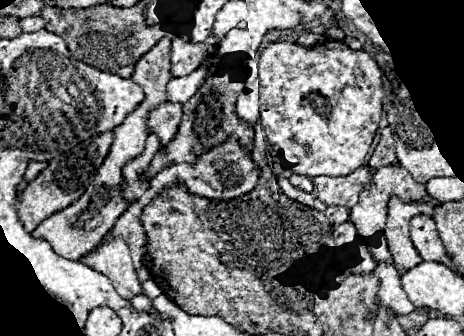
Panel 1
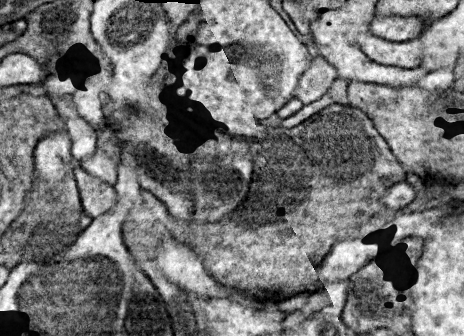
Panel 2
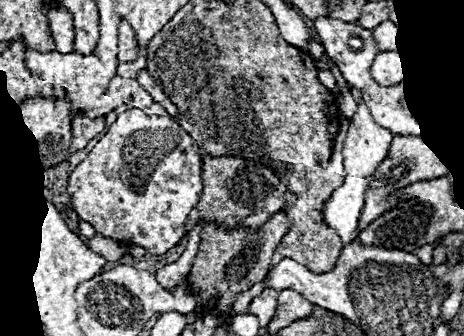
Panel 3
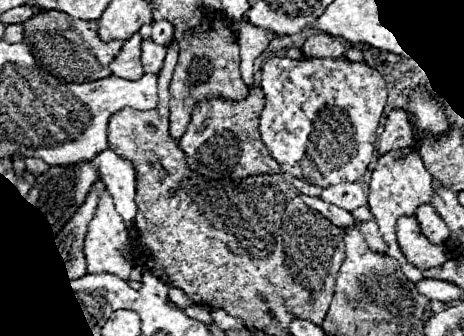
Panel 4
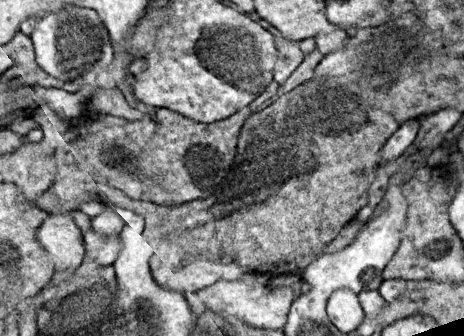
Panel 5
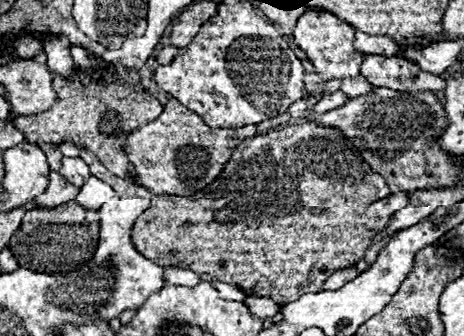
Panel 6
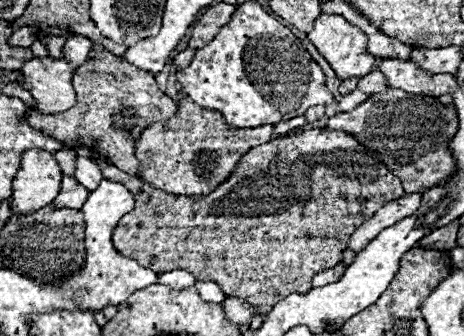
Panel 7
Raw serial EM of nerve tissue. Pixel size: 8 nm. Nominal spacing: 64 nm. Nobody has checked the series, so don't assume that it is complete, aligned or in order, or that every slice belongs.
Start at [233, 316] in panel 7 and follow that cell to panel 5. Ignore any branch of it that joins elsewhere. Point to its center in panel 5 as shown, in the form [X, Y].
[287, 281]

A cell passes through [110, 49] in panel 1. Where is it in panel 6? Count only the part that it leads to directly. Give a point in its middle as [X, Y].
[51, 241]

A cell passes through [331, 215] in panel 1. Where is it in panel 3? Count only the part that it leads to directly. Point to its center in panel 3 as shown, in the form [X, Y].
[126, 69]

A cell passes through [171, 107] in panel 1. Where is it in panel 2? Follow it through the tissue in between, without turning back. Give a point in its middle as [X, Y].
[301, 190]

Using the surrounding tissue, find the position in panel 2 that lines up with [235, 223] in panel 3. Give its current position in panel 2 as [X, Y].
[187, 160]

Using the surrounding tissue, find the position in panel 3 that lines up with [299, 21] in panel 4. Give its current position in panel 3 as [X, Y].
[120, 276]

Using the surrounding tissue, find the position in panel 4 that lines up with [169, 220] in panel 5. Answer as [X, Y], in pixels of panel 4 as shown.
[157, 133]

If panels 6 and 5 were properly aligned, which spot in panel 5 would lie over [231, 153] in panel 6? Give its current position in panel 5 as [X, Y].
[234, 141]

